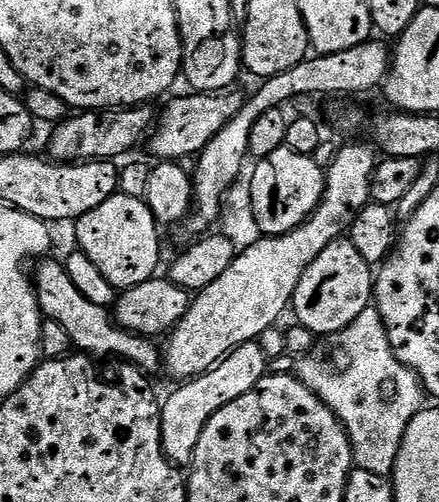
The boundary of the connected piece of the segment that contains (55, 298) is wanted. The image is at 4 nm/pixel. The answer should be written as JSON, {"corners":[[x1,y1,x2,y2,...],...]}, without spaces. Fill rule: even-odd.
{"corners":[[42,259,36,265,38,268,37,276,35,272,35,287,42,317,59,322,59,326,67,330,74,349,78,353,88,354,94,358,118,356,119,359,125,360,121,362,128,362,146,374,153,374,156,368,160,369,163,364,163,356,159,348,153,345,156,343,150,337,134,336,132,332,120,328,110,309,95,306,95,302,87,302,87,298,83,298,83,294,75,290,75,282,71,282,64,263,60,259,53,259]]}

